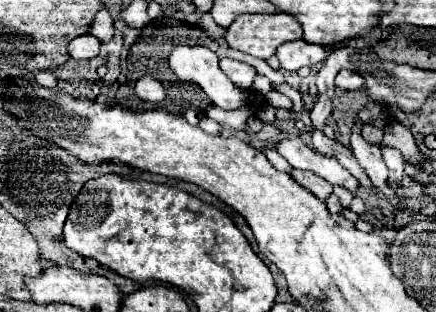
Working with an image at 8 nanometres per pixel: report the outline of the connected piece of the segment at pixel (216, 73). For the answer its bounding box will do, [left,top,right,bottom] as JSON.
[168,45,246,109]

